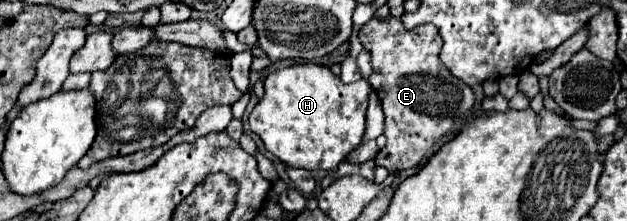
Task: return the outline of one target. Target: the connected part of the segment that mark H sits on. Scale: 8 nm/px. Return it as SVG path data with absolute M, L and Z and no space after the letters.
M289 66L265 78L265 96L251 110L249 124L265 148L283 164L329 172L361 144L371 92L367 80L343 84L327 66Z

